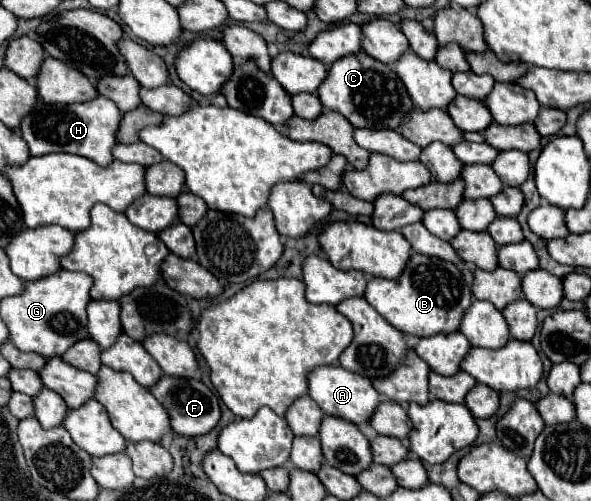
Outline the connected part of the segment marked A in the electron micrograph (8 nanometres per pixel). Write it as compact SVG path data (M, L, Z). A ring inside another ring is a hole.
M318 366L318 370L312 370L308 374L308 386L310 386L310 396L312 400L318 402L318 406L324 410L328 416L344 418L348 422L358 424L368 424L372 414L382 402L382 394L372 386L372 380L358 376L356 372L344 370L342 366Z

